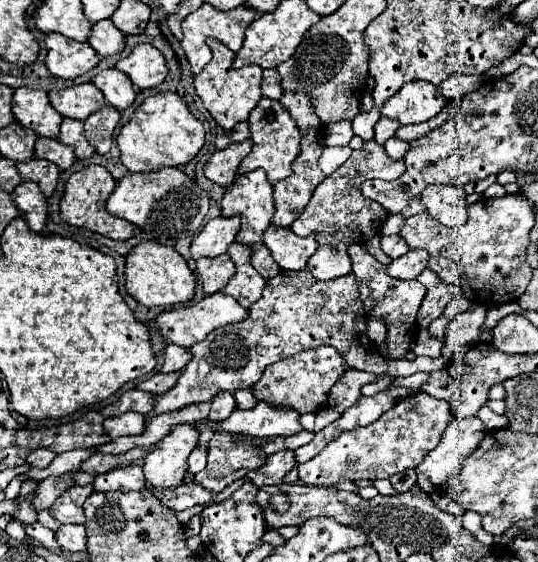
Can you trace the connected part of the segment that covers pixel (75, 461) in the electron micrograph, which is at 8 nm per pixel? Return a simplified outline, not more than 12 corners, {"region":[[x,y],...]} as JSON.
{"region":[[73,450],[55,456],[43,470],[31,468],[25,478],[41,482],[79,470],[99,450]]}

